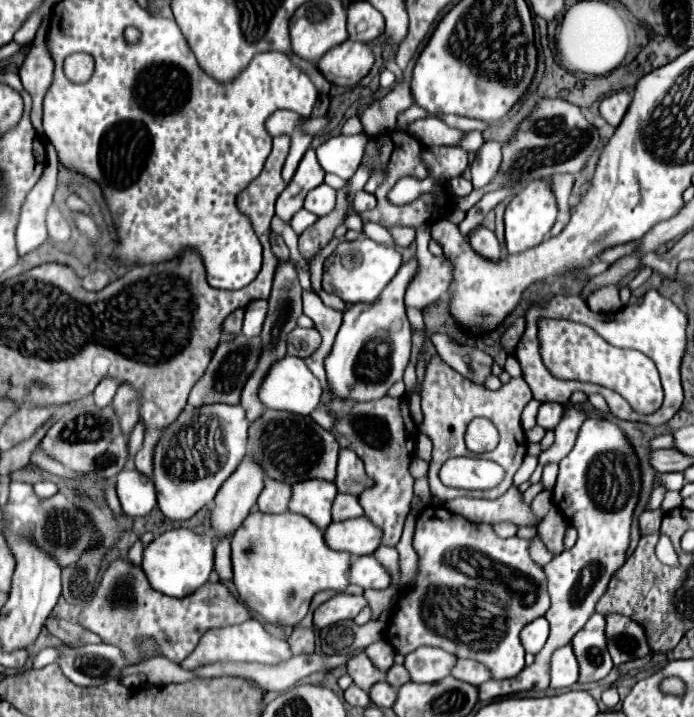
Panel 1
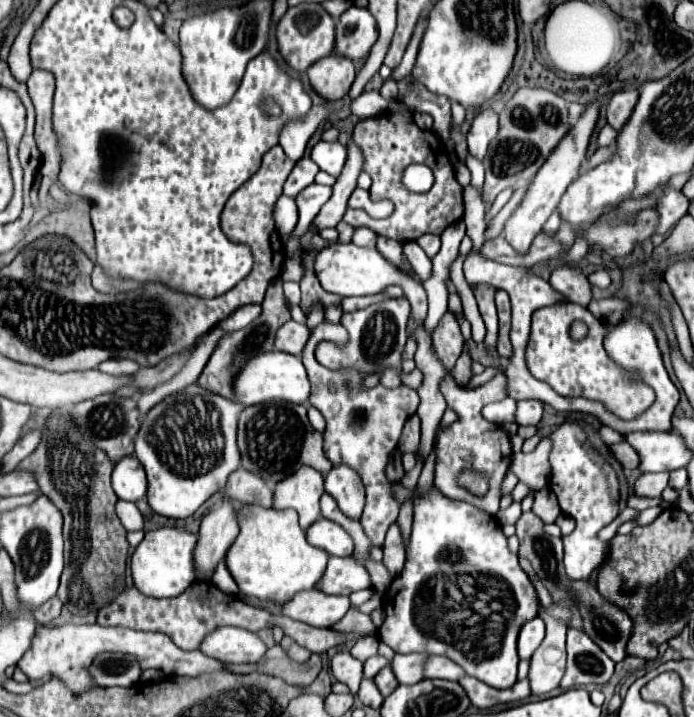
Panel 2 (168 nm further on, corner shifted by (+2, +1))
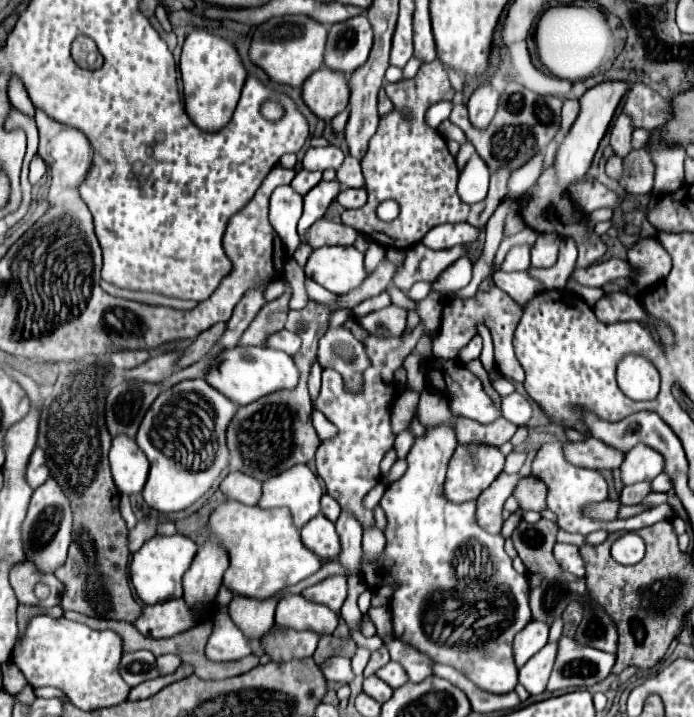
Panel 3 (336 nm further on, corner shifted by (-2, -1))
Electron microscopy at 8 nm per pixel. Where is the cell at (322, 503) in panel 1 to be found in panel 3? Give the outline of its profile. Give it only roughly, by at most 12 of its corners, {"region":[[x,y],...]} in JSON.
{"region":[[308,466],[266,480],[260,508],[292,510],[306,526],[320,512],[322,486]]}

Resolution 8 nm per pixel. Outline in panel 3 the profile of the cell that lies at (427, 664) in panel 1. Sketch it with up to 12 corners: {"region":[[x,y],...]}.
{"region":[[388,662],[376,672],[392,688],[408,682],[408,674],[402,664]]}

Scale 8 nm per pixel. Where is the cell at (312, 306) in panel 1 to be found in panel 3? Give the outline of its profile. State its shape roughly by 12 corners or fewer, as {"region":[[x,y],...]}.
{"region":[[406,336],[378,340],[364,390],[322,370],[314,408],[338,428],[316,452],[326,492],[364,528],[362,500],[394,448],[390,406]]}

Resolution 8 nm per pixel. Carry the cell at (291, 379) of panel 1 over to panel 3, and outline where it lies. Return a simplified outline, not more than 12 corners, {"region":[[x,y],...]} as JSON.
{"region":[[232,348],[208,384],[238,406],[298,386],[294,358],[272,348]]}

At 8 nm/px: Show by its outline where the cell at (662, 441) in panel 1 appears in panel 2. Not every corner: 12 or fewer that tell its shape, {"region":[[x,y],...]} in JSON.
{"region":[[608,426],[600,427],[598,435],[608,445],[625,439]]}

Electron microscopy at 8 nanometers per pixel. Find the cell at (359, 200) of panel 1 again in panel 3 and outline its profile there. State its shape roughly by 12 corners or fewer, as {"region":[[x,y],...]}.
{"region":[[346,188],[338,202],[344,208],[366,204],[364,188]]}

